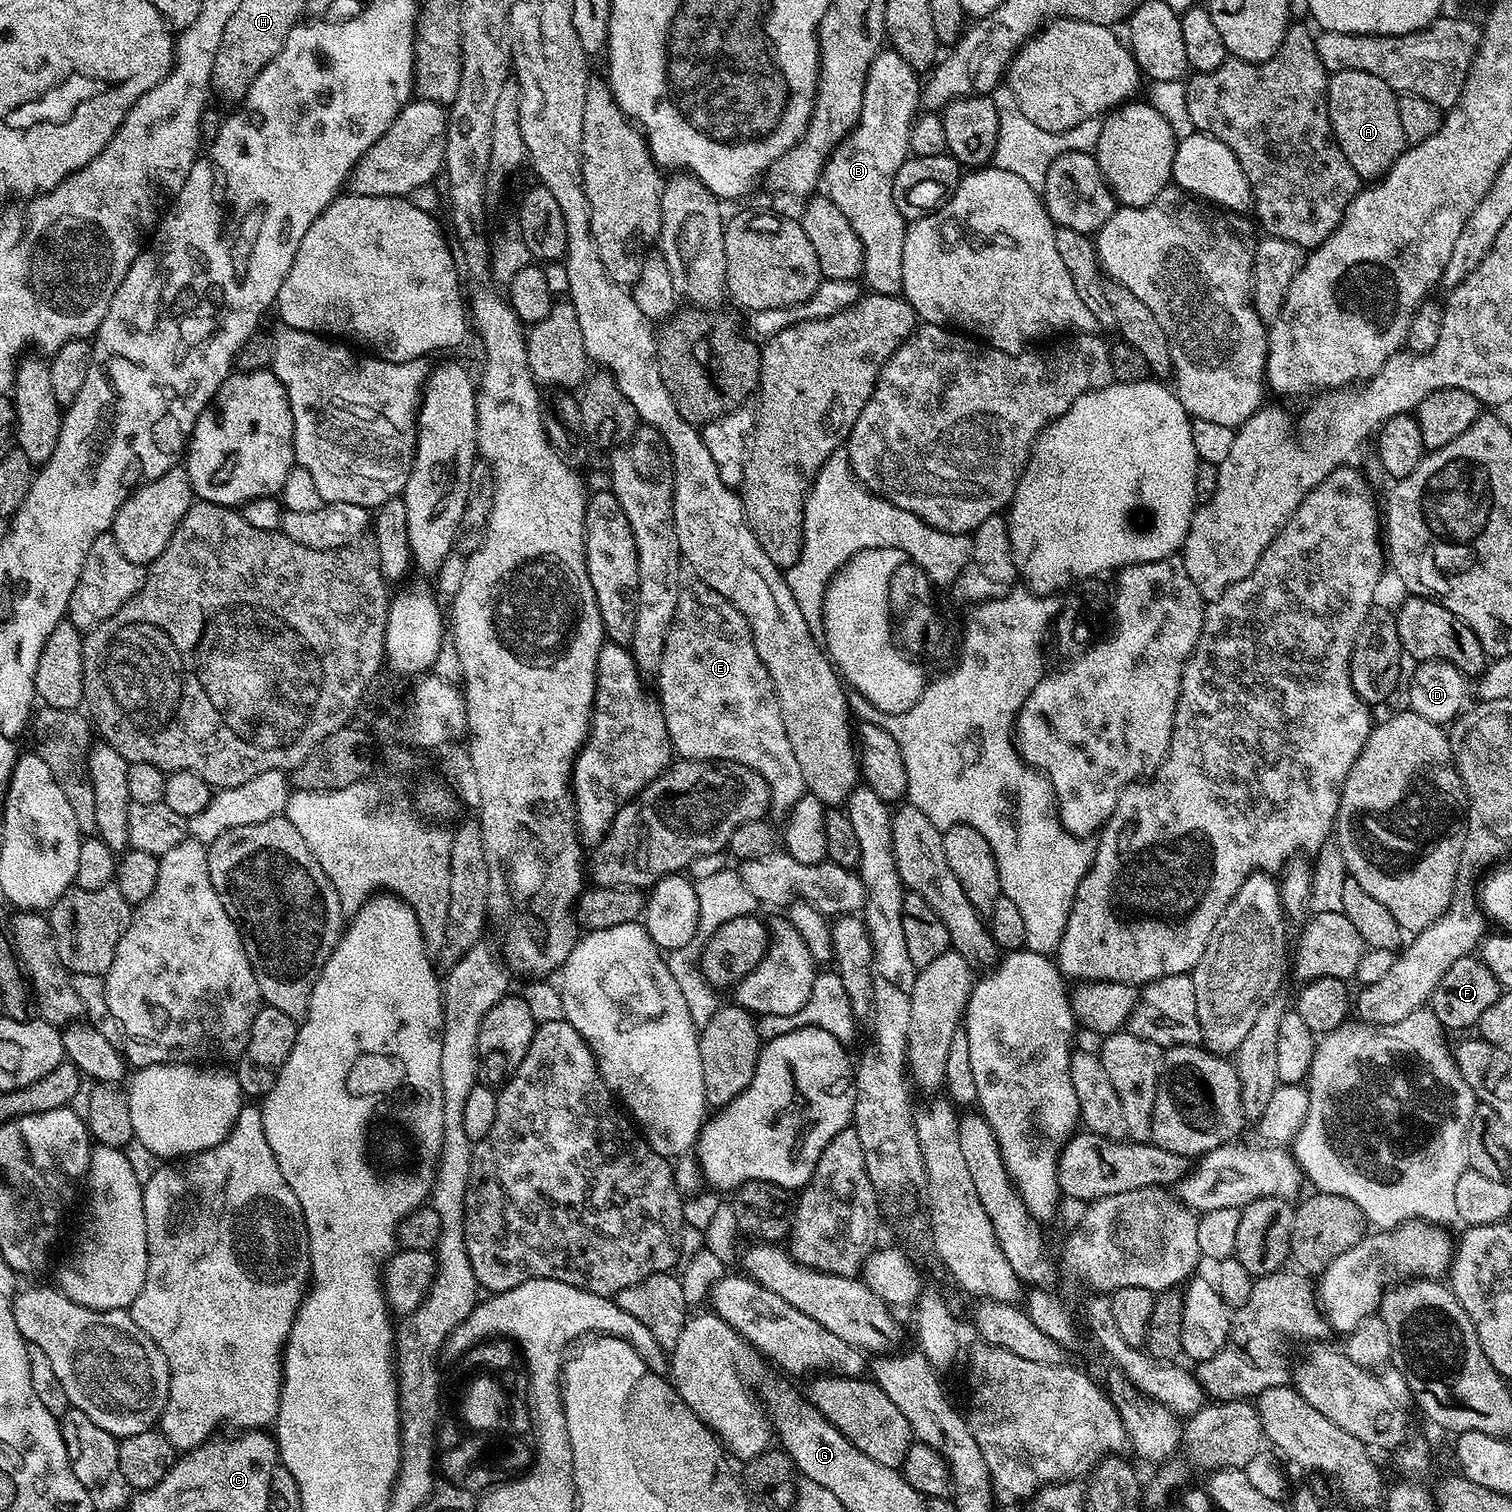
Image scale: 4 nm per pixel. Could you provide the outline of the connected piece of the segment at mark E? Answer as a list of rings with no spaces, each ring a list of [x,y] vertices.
[[[699,582],[681,587],[678,608],[670,630],[666,634],[662,662],[658,673],[660,708],[666,718],[666,730],[672,739],[677,757],[686,760],[729,760],[742,766],[750,766],[770,786],[771,815],[783,817],[806,794],[802,766],[794,758],[786,726],[782,726],[782,710],[778,710],[778,698],[774,694],[774,682],[754,650],[754,638],[750,626],[742,614],[718,590]]]

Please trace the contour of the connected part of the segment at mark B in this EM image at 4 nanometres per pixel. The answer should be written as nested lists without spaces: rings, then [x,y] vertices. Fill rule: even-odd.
[[[881,50],[876,55],[874,62],[868,71],[866,78],[866,90],[862,96],[862,110],[860,111],[860,120],[852,128],[852,133],[840,143],[840,145],[832,151],[832,155],[828,158],[828,163],[824,166],[823,183],[826,185],[826,195],[834,202],[834,206],[838,206],[838,210],[842,210],[842,214],[850,222],[850,226],[854,230],[854,234],[858,234],[858,238],[862,242],[862,250],[864,251],[864,275],[863,283],[869,284],[869,289],[878,294],[886,294],[887,296],[898,296],[904,291],[902,286],[902,246],[904,245],[904,234],[906,231],[906,221],[903,214],[898,210],[898,206],[894,206],[894,178],[898,174],[898,170],[902,166],[902,162],[907,160],[910,153],[908,151],[908,139],[910,138],[910,130],[912,123],[916,121],[918,113],[921,111],[921,77],[906,62],[906,58],[902,58],[902,54],[891,50]]]

